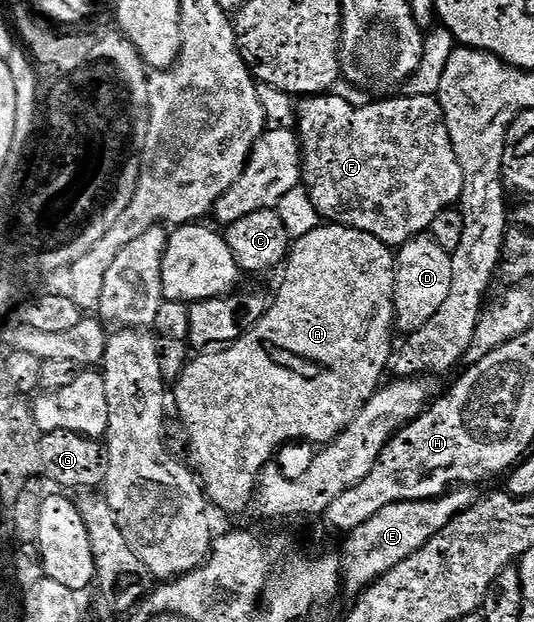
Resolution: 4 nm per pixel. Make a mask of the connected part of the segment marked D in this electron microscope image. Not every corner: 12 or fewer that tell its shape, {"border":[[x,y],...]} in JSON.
{"border":[[425,233],[394,256],[394,323],[425,326],[452,287],[451,254]]}

